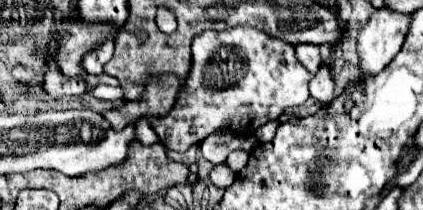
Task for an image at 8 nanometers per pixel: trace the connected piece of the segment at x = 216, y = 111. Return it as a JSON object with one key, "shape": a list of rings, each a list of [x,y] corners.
{"shape":[[[239,25],[225,31],[203,31],[191,43],[191,69],[185,79],[185,89],[177,95],[173,109],[165,117],[153,117],[149,123],[159,137],[159,143],[163,143],[165,149],[177,153],[185,153],[191,145],[199,145],[215,131],[251,135],[267,121],[275,121],[285,109],[303,105],[309,99],[307,85],[311,77],[313,75],[299,63],[295,45],[271,37],[261,29]]]}

